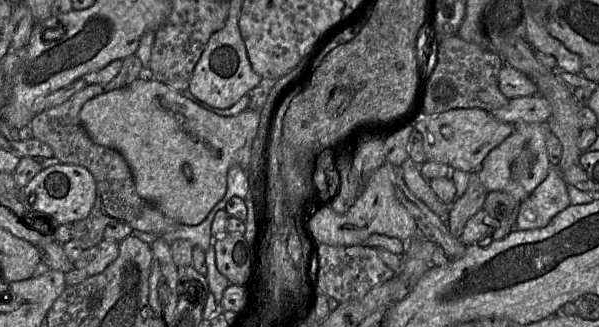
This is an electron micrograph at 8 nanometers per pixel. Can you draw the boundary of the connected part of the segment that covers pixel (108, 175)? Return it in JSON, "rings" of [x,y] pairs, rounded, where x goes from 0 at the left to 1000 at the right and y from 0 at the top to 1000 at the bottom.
{"rings":[[[219,168],[204,183],[200,220],[175,257],[150,257],[119,294],[112,309],[60,352],[50,373],[55,419],[82,443],[90,477],[104,502],[124,502],[145,514],[160,560],[160,609],[149,657],[122,682],[122,734],[134,743],[140,765],[160,752],[174,734],[174,700],[187,679],[202,679],[220,700],[269,719],[299,697],[299,685],[277,664],[259,627],[237,609],[225,572],[217,508],[209,483],[192,456],[169,446],[154,431],[134,367],[134,336],[150,303],[202,272],[225,248],[237,211],[235,183]]]}

